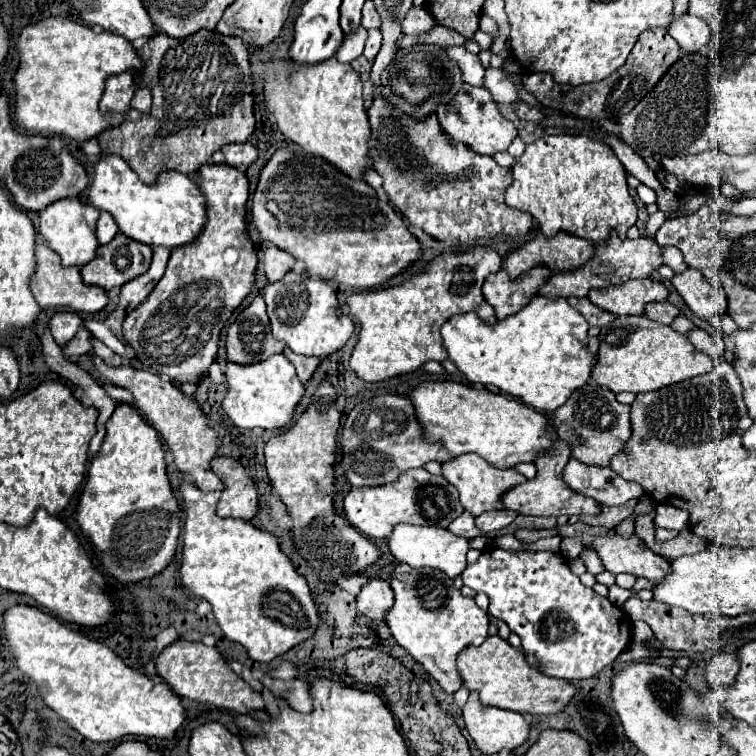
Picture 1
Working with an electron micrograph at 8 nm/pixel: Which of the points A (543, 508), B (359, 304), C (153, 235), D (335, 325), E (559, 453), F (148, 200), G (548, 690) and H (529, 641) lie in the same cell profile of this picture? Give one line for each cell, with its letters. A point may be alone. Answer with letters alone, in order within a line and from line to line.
A E
B
C F
D
G
H

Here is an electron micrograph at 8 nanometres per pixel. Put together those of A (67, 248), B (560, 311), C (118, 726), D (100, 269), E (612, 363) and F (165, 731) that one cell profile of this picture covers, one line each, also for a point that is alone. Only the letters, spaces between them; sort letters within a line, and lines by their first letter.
A
B
C F
D
E

